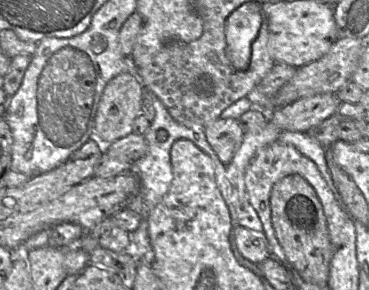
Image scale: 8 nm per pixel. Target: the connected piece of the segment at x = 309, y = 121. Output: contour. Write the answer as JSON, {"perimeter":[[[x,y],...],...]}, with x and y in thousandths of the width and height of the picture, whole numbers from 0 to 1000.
{"perimeter":[[[859,324],[734,383],[732,417],[764,448],[840,459],[873,417],[911,393],[919,362],[913,324]]]}

